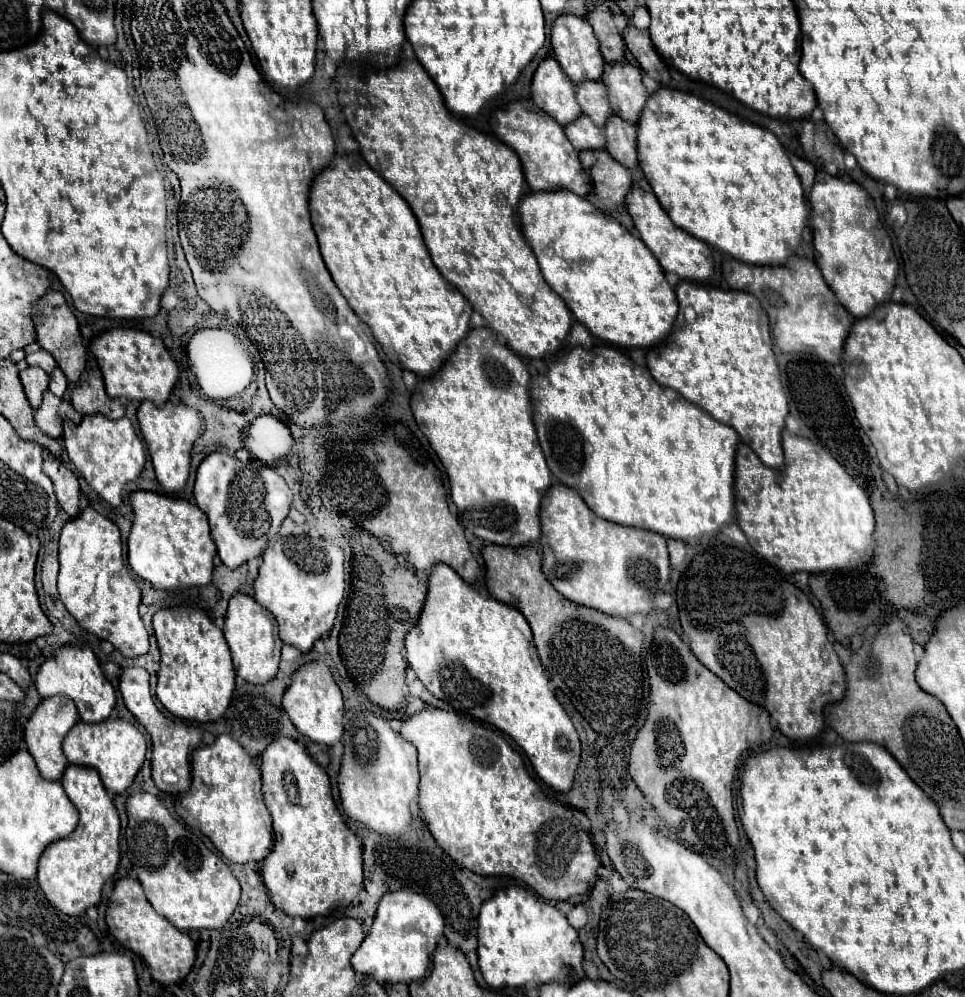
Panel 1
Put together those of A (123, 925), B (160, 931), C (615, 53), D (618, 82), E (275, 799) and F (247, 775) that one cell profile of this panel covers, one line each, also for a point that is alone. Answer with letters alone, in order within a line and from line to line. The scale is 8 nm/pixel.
A B
C
D
E
F

